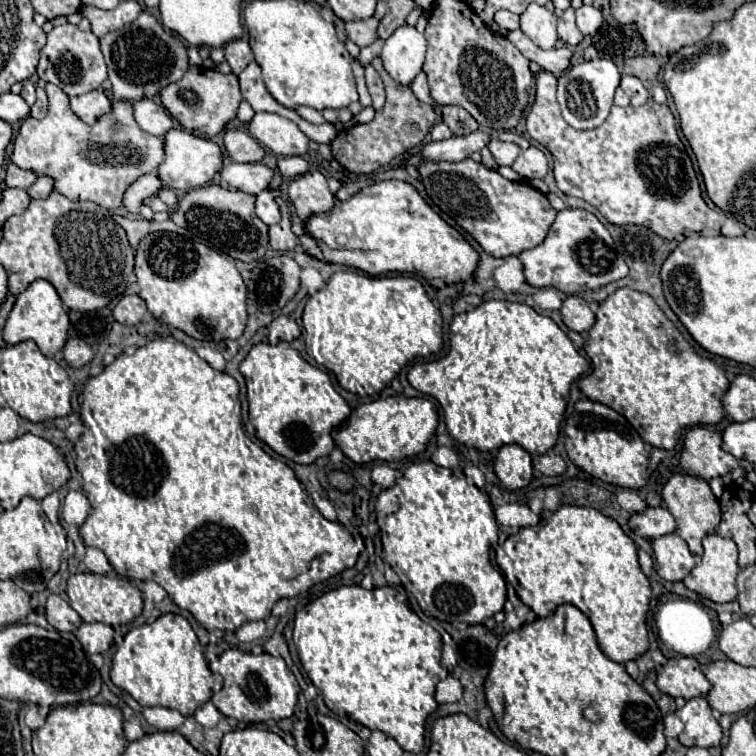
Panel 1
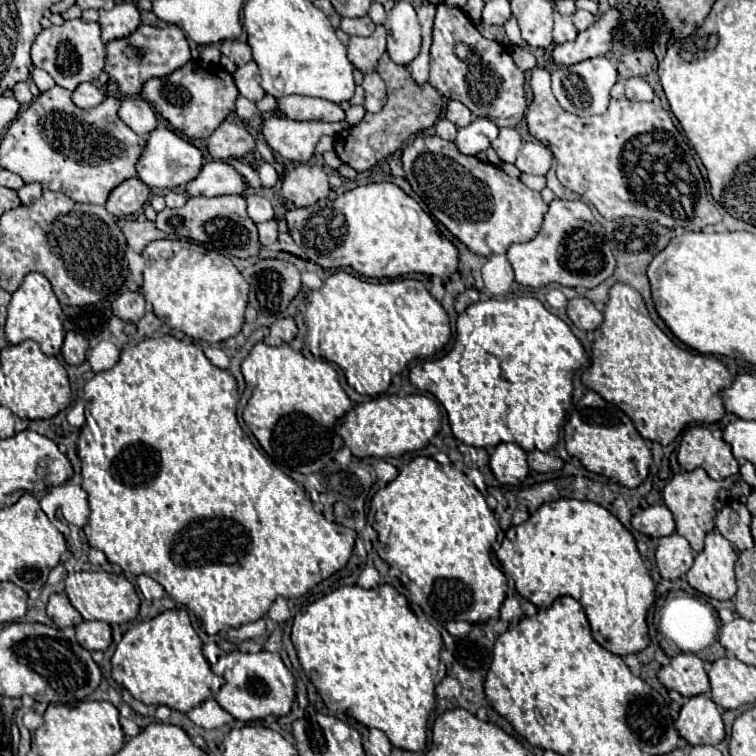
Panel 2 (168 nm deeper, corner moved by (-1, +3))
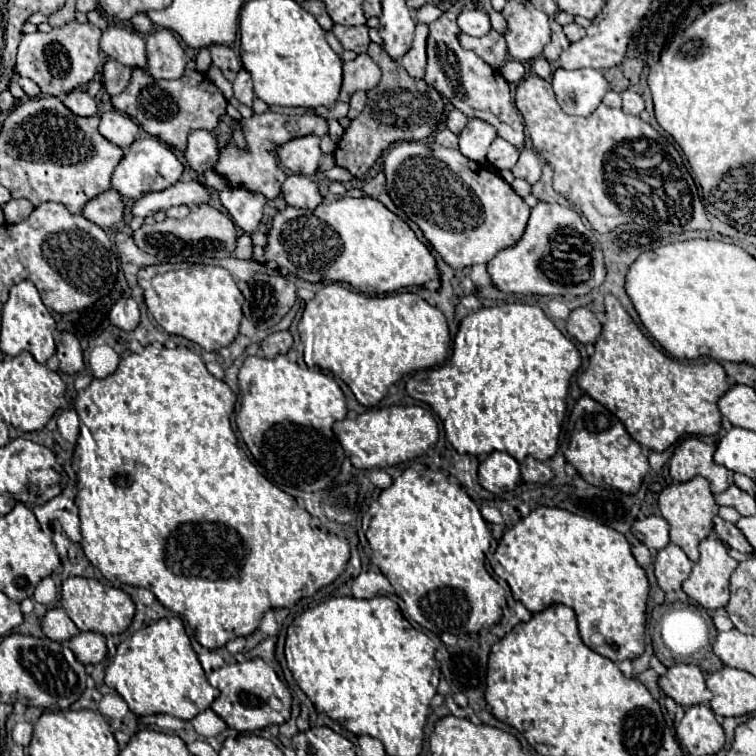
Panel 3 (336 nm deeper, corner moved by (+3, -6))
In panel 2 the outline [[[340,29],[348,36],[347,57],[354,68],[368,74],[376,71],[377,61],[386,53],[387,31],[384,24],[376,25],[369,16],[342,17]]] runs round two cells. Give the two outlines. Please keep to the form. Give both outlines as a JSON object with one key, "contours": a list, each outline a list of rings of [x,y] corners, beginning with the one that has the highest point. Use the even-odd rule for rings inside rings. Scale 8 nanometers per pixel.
{"contours":[[[[368,15],[357,18],[342,17],[340,29],[349,35],[348,38],[351,36],[368,37],[375,30],[375,26],[376,24]]],[[[379,24],[368,37],[347,38],[347,57],[353,63],[354,68],[359,69],[363,75],[376,71],[379,57],[386,53],[386,36],[384,24]]]]}

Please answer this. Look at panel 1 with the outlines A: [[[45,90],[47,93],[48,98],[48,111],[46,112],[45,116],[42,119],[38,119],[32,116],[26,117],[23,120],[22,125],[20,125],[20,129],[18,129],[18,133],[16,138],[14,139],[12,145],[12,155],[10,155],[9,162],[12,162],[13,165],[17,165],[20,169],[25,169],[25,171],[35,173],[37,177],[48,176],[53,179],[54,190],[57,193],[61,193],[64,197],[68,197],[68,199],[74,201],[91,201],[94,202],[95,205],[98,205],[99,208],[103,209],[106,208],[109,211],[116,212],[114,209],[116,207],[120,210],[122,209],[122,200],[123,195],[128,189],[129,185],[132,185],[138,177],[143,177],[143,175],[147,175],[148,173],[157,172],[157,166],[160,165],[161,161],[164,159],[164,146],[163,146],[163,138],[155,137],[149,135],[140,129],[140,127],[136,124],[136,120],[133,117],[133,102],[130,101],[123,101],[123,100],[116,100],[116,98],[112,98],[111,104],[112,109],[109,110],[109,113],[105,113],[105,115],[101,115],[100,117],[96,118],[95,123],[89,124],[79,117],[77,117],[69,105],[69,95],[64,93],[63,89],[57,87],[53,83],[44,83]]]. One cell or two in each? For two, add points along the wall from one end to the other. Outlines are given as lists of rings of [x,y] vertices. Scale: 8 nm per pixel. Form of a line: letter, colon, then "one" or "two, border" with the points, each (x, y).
A: one

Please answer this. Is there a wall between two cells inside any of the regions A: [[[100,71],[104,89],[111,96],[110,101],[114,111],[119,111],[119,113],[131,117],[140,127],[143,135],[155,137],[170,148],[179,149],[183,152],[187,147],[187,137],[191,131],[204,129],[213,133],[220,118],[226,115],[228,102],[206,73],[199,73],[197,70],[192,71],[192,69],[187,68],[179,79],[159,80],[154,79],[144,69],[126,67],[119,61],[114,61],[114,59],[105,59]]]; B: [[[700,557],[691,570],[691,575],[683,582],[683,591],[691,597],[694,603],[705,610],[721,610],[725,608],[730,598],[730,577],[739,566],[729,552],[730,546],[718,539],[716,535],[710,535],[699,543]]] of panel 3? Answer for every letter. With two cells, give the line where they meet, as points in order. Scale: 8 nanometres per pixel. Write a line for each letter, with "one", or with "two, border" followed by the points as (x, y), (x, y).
A: two, border (132, 68), (127, 86), (119, 93), (111, 96)
B: one

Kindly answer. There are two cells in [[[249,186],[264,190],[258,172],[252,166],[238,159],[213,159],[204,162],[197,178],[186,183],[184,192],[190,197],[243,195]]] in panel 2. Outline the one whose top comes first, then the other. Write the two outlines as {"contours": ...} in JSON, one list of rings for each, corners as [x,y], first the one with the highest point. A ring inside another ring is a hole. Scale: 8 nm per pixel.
{"contours":[[[[228,158],[226,162],[235,167],[236,170],[241,173],[241,176],[245,178],[248,185],[252,186],[253,189],[255,188],[264,190],[258,172],[255,171],[252,166],[249,166],[249,164],[244,164],[243,162],[241,162],[241,160],[232,158]]],[[[213,159],[204,162],[197,178],[186,183],[184,192],[190,197],[243,195],[249,186],[231,164],[225,160]]]]}

